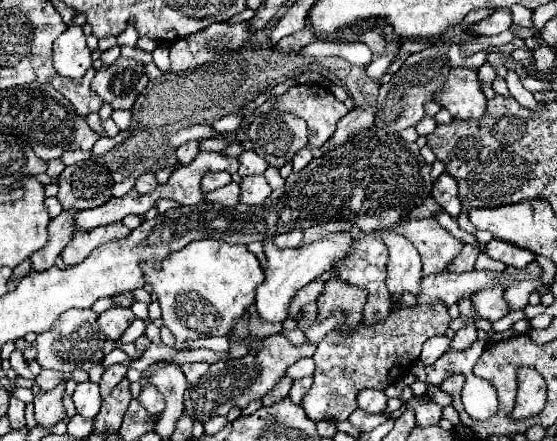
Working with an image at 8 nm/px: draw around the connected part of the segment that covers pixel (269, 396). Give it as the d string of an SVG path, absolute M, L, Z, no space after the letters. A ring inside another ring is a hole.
M282 377L282 379L278 381L278 385L276 385L270 393L266 393L266 395L262 397L262 403L264 403L264 405L274 405L274 403L278 403L280 399L288 397L292 383L294 383L292 377Z

